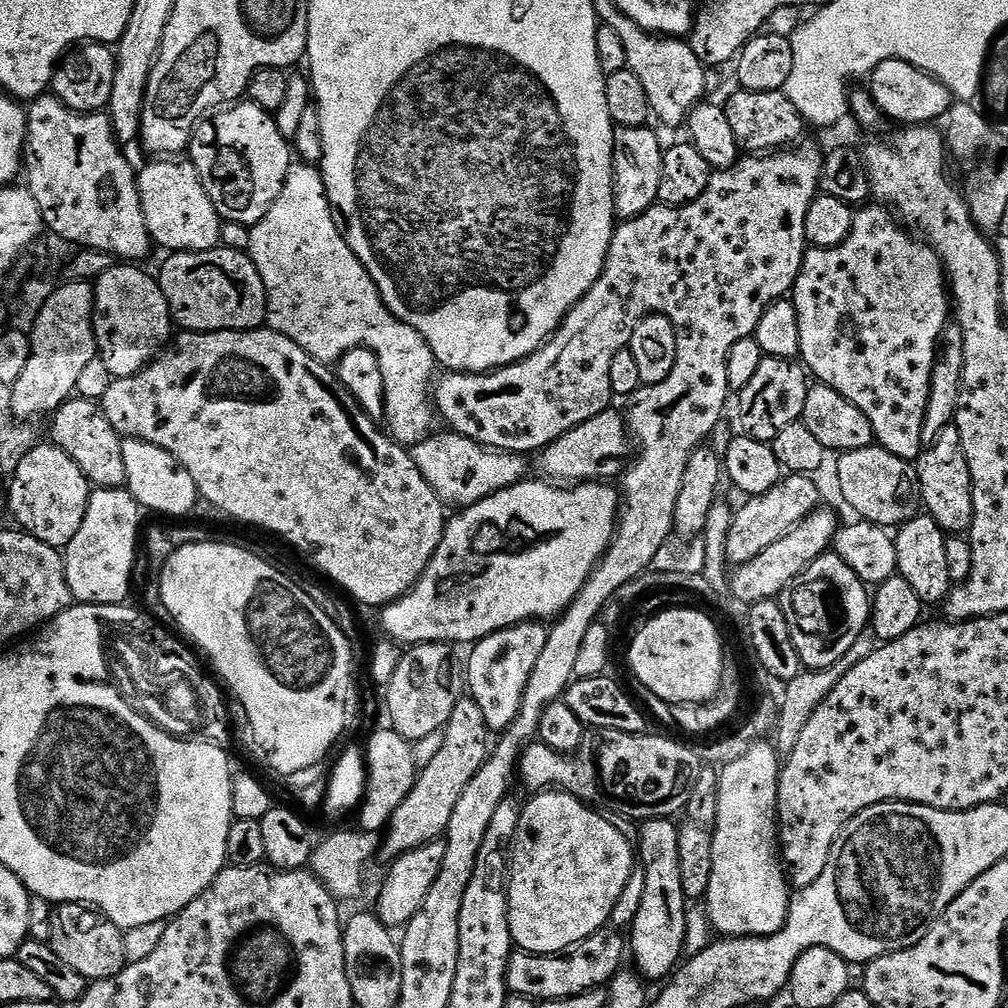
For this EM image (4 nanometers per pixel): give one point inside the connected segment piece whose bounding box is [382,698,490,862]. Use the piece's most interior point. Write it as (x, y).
(424, 816)

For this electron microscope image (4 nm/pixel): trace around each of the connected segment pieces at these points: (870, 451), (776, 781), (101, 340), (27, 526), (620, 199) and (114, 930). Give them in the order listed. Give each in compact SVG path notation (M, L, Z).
M879 446L845 452L836 464L836 480L844 500L857 512L857 517L880 528L895 530L906 521L921 515L920 483L915 463L890 454Z
M752 743L746 754L719 769L718 814L711 829L714 846L714 870L706 897L708 920L721 937L772 936L788 917L790 885L778 851L778 786L780 785L781 757L771 743Z
M120 262L94 281L96 309L92 321L98 359L106 362L106 370L114 378L133 376L148 367L173 335L172 312L160 289L160 281L155 275L147 276L140 268L143 267Z
M40 442L36 448L30 450L26 458L18 465L18 470L10 477L12 485L8 488L8 508L17 520L19 527L29 536L46 542L46 546L54 546L61 550L82 530L82 522L86 518L88 500L92 497L93 489L88 483L86 474L78 470L78 462L72 456L67 456L64 451L51 442Z
M617 127L612 134L612 193L617 217L621 221L641 216L658 201L658 185L662 183L664 148L651 132L651 127Z
M62 904L53 911L51 945L62 962L67 962L90 982L114 978L129 965L122 929L82 904Z

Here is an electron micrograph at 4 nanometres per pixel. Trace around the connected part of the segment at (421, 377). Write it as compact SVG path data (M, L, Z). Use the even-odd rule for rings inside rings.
M303 162L293 163L286 174L286 182L267 214L251 225L252 237L247 253L251 256L268 295L267 327L290 338L319 364L335 365L355 348L368 348L378 358L384 379L384 420L387 431L397 444L420 444L433 435L438 424L434 403L434 377L438 372L436 356L426 338L406 326L386 306L378 286L370 278L366 266L358 262L350 250L348 237L338 223L337 213L328 200L324 173L319 167Z

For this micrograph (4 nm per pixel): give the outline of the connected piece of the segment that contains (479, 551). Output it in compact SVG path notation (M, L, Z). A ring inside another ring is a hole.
M525 478L474 506L457 511L456 517L445 523L442 542L420 581L400 600L385 604L379 613L380 628L389 641L400 646L471 646L503 628L551 621L572 607L612 546L622 500L617 489L615 492L604 482L561 486L544 478L532 479Z

